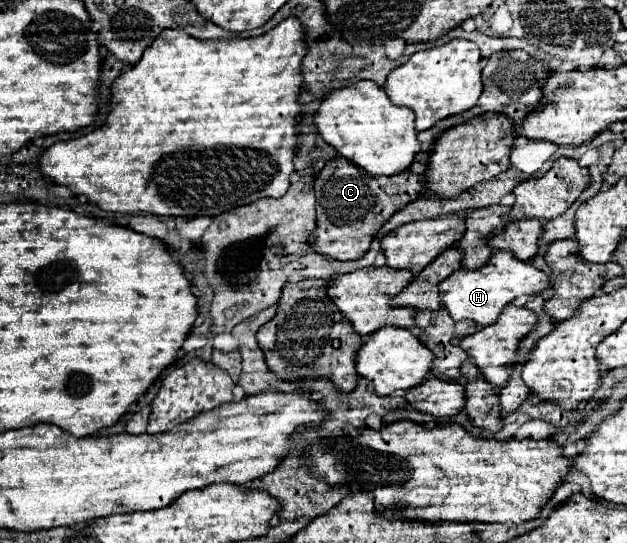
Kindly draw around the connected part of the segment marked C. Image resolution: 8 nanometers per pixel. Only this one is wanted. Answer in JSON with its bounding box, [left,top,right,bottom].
[312,107,482,261]

